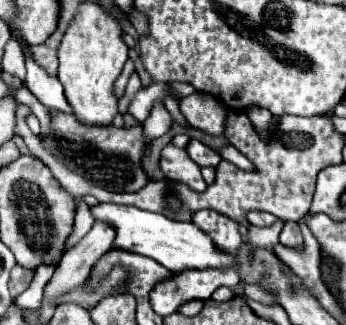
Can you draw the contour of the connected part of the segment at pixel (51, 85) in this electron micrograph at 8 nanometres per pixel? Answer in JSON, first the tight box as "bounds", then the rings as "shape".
{"bounds":[16,38,72,114],"shape":[[[16,38],[16,40],[20,42],[20,46],[22,46],[24,54],[26,54],[26,70],[28,70],[28,74],[26,74],[26,86],[28,86],[28,90],[30,90],[44,106],[56,108],[56,110],[64,110],[64,112],[70,114],[72,108],[68,106],[68,102],[66,102],[66,98],[64,98],[60,80],[58,80],[54,74],[50,74],[44,66],[40,66],[40,64],[34,60],[32,54],[28,54],[28,50],[30,50],[30,44],[28,44],[28,42],[24,42],[24,40],[20,40],[20,38]]]}

